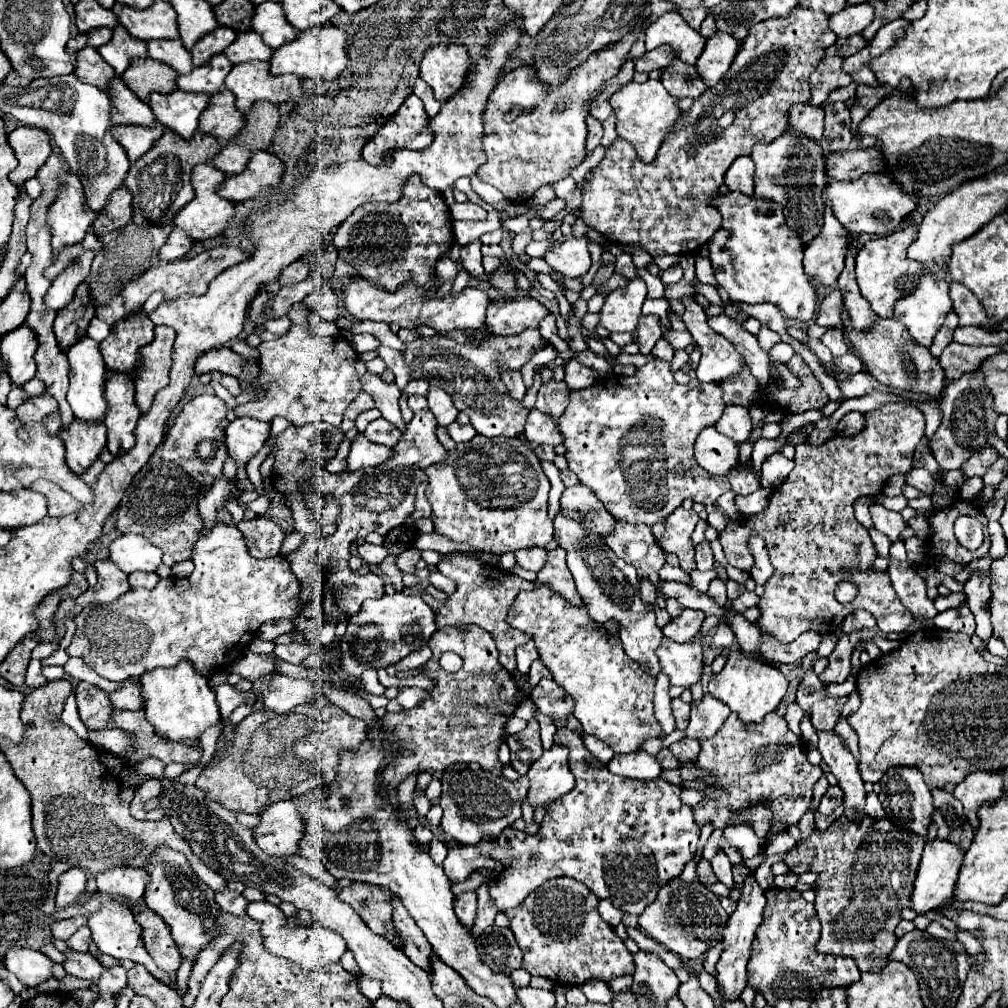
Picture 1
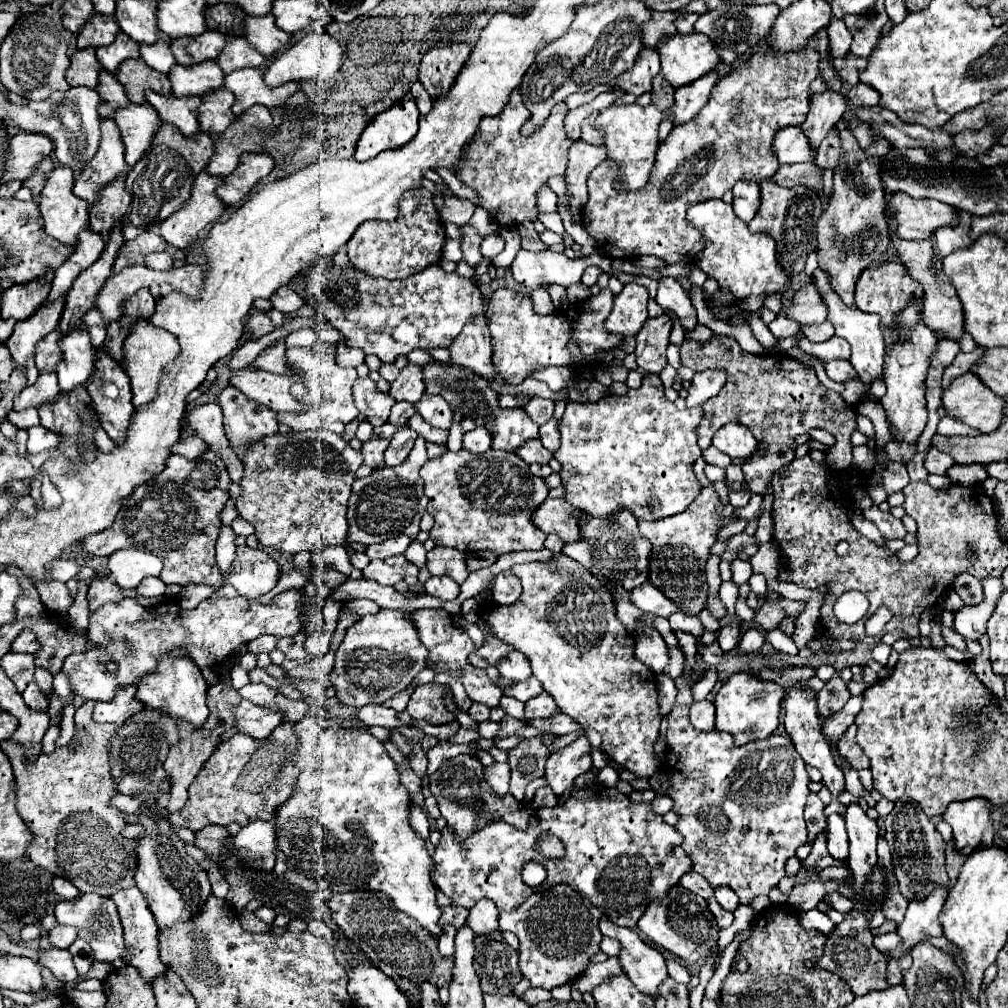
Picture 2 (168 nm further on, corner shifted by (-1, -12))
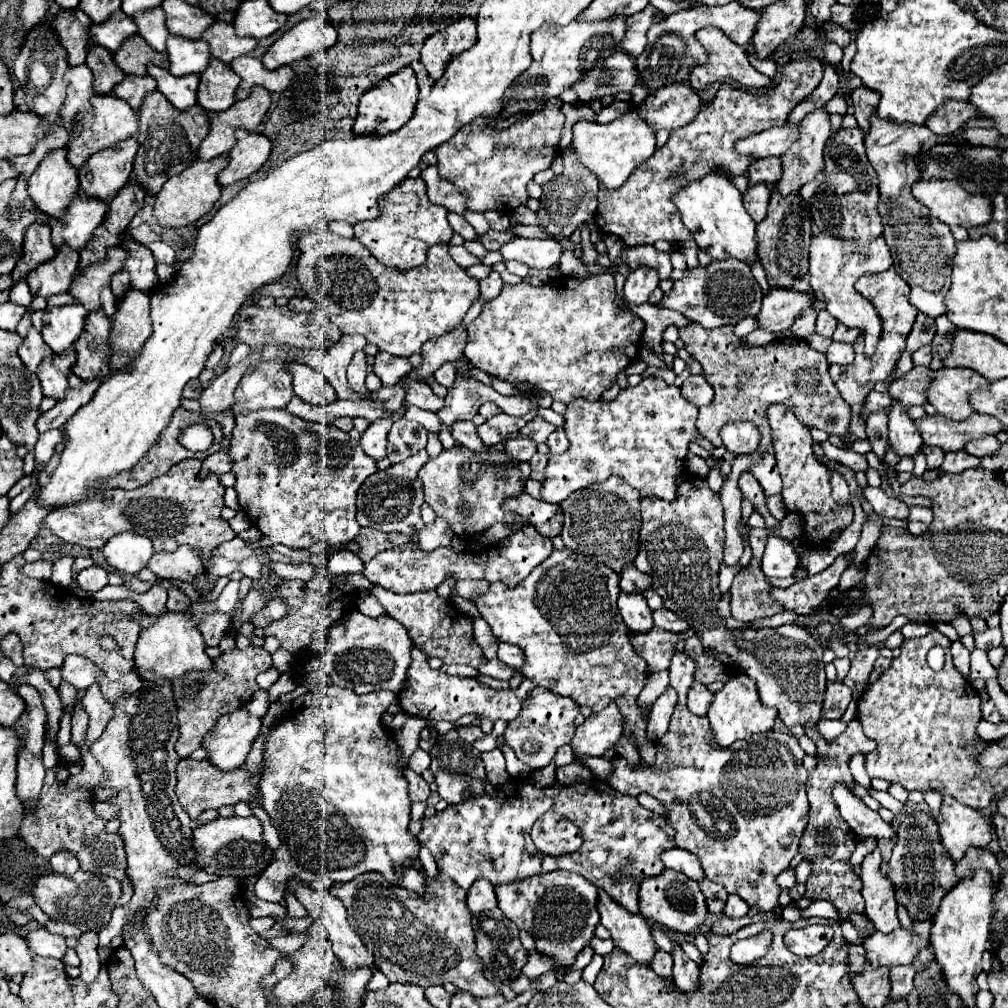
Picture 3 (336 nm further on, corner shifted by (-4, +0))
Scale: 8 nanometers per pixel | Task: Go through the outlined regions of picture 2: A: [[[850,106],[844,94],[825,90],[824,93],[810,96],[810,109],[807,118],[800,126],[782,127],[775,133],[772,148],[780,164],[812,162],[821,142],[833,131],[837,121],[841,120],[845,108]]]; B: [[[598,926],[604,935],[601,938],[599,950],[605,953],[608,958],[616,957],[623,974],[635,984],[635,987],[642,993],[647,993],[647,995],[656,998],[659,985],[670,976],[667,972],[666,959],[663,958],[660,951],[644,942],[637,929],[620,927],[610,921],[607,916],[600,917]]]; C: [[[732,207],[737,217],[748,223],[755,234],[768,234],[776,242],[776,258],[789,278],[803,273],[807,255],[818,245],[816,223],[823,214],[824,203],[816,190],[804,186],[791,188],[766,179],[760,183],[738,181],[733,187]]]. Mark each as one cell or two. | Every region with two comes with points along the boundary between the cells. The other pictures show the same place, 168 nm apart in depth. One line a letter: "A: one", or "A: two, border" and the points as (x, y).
A: two, border (800, 125), (811, 150), (815, 154)
B: two, border (604, 936), (611, 936), (619, 943), (620, 949), (616, 958)
C: two, border (759, 183), (759, 206), (748, 224)

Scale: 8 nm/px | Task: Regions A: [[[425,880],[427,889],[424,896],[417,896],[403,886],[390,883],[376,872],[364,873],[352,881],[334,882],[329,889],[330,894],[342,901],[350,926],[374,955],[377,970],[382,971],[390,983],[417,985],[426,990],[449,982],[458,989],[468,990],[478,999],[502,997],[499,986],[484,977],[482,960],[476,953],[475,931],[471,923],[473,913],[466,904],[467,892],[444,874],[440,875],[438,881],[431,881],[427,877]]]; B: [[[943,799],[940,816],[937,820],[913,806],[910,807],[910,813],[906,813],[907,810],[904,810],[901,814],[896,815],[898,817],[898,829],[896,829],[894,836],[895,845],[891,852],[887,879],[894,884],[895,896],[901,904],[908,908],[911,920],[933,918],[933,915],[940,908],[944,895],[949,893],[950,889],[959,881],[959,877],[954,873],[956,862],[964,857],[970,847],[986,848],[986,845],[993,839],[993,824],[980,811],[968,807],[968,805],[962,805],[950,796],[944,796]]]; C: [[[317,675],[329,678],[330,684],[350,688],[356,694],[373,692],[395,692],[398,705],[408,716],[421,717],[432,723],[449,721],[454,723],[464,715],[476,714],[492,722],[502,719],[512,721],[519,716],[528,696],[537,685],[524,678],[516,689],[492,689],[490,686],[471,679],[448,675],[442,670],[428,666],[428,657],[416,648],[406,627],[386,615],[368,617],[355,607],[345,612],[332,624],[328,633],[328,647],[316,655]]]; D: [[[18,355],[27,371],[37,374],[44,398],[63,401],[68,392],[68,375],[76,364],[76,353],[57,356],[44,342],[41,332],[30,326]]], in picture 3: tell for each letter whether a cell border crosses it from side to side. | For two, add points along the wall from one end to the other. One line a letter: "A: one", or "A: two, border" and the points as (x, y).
A: one
B: two, border (937, 820), (939, 837), (943, 847), (955, 862)
C: two, border (414, 645), (411, 649), (411, 662), (407, 670), (405, 684), (396, 693)
D: two, border (55, 354), (47, 357), (38, 366), (38, 374)

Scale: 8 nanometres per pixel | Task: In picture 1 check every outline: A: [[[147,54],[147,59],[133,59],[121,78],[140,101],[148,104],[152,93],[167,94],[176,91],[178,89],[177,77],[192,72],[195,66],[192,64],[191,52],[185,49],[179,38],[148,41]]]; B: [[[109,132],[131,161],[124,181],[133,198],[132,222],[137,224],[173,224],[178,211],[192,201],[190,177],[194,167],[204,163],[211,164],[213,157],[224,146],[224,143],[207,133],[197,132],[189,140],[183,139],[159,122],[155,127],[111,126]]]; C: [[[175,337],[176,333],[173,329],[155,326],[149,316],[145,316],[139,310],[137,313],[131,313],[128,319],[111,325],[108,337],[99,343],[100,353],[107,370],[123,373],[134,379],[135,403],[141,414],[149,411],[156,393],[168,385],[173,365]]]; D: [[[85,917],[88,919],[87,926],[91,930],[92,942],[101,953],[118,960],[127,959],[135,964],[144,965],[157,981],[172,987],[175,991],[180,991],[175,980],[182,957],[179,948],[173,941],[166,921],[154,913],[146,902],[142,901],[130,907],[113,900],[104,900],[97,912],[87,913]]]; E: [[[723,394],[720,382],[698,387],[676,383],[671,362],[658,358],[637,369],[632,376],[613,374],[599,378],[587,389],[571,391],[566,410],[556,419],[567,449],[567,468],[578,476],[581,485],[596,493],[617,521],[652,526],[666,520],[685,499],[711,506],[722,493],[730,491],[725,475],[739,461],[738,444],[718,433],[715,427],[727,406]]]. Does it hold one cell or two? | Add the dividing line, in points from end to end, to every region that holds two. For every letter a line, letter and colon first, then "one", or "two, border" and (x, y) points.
A: two, border (148, 58), (153, 58), (167, 64), (178, 75)
B: two, border (165, 128), (152, 146), (131, 162)
C: two, border (155, 326), (154, 337), (139, 351), (142, 359), (134, 378)
D: two, border (130, 907), (133, 917), (141, 926), (141, 937), (145, 949), (155, 964), (174, 980)
E: two, border (714, 425), (699, 431), (693, 456), (707, 472), (724, 476)

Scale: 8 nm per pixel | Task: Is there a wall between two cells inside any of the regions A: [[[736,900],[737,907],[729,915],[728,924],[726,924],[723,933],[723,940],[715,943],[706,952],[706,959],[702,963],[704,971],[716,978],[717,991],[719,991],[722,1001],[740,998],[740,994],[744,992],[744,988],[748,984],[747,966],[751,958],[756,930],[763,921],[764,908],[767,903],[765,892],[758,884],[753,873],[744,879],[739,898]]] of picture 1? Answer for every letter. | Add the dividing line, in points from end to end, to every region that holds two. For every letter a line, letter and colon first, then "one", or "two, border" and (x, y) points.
A: two, border (723, 940), (723, 950), (715, 967), (716, 977)

